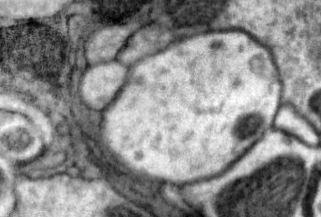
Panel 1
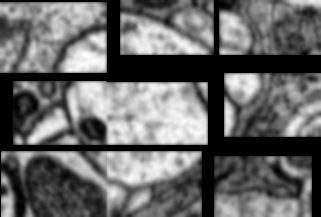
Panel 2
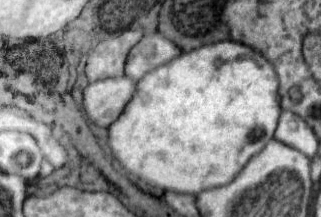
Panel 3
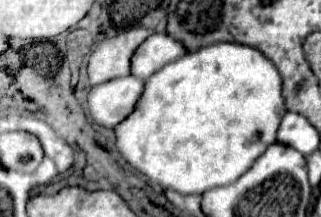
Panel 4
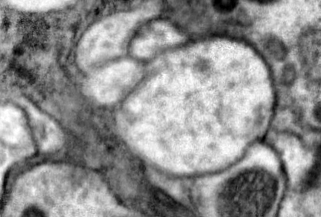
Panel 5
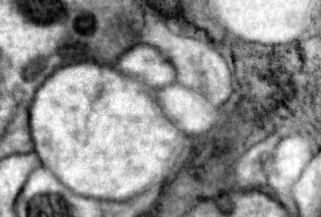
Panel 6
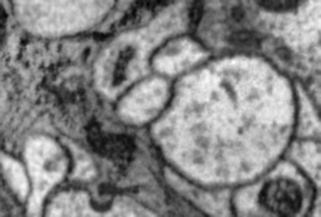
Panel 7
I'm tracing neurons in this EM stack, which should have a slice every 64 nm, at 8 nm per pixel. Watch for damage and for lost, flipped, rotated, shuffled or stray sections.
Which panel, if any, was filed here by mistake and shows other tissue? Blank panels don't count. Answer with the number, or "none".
none

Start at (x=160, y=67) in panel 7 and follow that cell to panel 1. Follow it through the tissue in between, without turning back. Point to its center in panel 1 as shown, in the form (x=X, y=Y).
(x=148, y=39)

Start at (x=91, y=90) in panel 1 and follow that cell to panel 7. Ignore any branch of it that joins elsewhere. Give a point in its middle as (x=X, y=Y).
(x=143, y=104)

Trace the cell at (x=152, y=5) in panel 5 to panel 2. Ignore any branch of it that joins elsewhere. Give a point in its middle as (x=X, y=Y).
(x=232, y=30)

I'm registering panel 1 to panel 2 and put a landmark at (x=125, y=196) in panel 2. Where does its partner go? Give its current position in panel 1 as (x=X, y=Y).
(x=191, y=191)

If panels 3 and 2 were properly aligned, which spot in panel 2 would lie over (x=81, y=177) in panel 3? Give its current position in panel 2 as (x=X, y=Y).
(x=239, y=176)

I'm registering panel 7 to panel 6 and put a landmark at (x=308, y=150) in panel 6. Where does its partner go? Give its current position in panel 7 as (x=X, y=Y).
(x=16, y=146)

